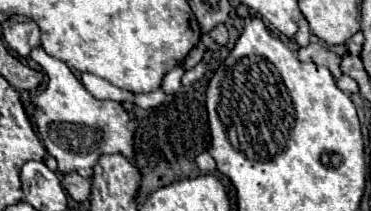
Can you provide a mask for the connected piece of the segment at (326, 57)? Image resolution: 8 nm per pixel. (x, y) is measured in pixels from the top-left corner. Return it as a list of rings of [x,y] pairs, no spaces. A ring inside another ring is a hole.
[[[308,44],[306,48],[300,48],[298,50],[298,58],[302,62],[310,60],[310,62],[316,62],[316,64],[326,66],[336,80],[342,76],[342,70],[340,70],[340,60],[342,58],[336,52],[332,52],[330,48],[322,46],[322,44]]]

